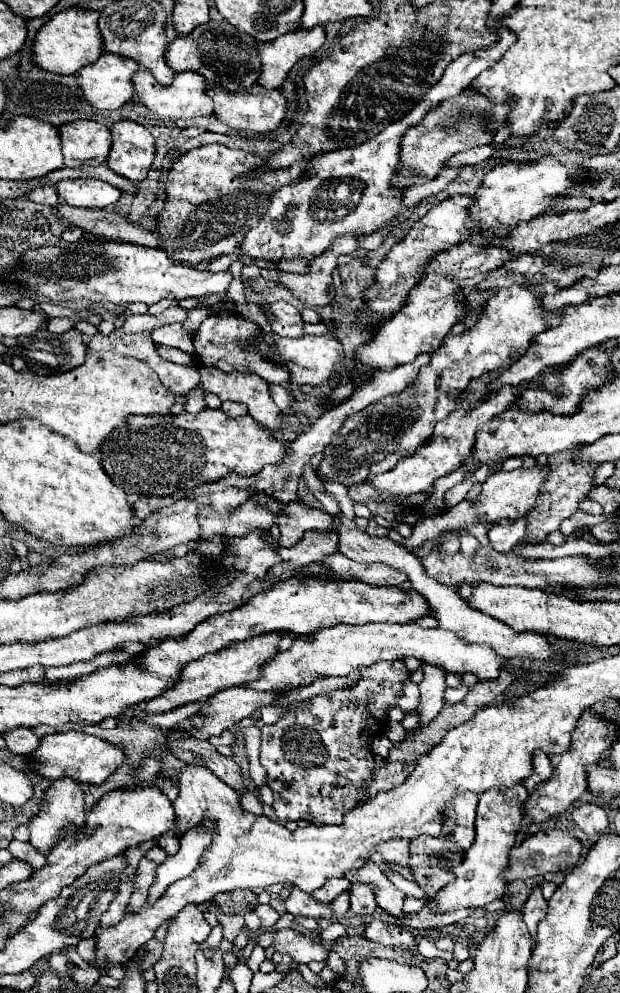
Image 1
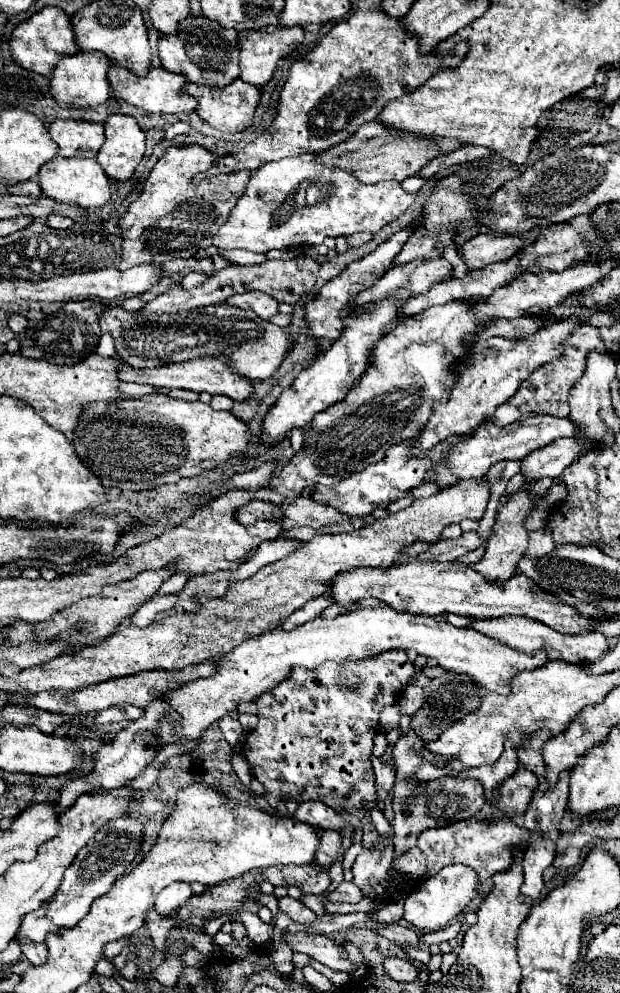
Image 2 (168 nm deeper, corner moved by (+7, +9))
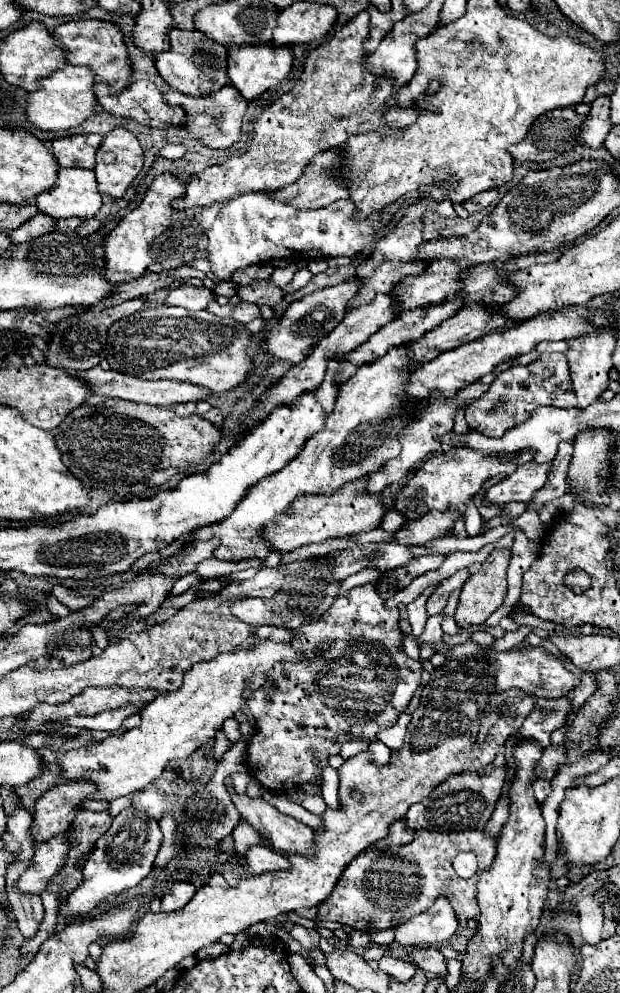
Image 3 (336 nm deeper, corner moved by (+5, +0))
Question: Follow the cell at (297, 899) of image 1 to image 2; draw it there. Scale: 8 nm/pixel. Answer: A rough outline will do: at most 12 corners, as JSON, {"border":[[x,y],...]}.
{"border":[[282,896],[280,908],[300,924],[310,924],[316,914],[300,900]]}

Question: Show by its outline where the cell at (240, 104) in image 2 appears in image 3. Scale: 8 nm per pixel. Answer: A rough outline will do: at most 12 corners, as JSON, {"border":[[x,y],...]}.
{"border":[[232,86],[192,97],[173,89],[186,111],[184,129],[210,149],[240,139],[248,101]]}

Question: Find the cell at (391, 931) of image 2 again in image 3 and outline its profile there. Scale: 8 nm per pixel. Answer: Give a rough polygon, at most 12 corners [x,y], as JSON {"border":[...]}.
{"border":[[412,949],[428,975],[448,975],[446,957],[436,949]]}

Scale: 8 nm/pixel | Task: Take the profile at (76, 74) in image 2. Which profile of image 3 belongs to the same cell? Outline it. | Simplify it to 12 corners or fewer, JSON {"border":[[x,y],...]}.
{"border":[[64,65],[28,93],[36,129],[66,131],[94,113],[94,73]]}

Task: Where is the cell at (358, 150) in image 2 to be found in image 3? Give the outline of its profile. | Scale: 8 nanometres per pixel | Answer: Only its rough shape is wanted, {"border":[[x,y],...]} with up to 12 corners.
{"border":[[338,149],[318,153],[302,177],[272,197],[320,209],[348,191],[326,175]]}

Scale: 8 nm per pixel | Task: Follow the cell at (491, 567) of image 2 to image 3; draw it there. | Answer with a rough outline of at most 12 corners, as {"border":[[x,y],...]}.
{"border":[[508,549],[464,583],[456,625],[482,625],[504,601]]}

